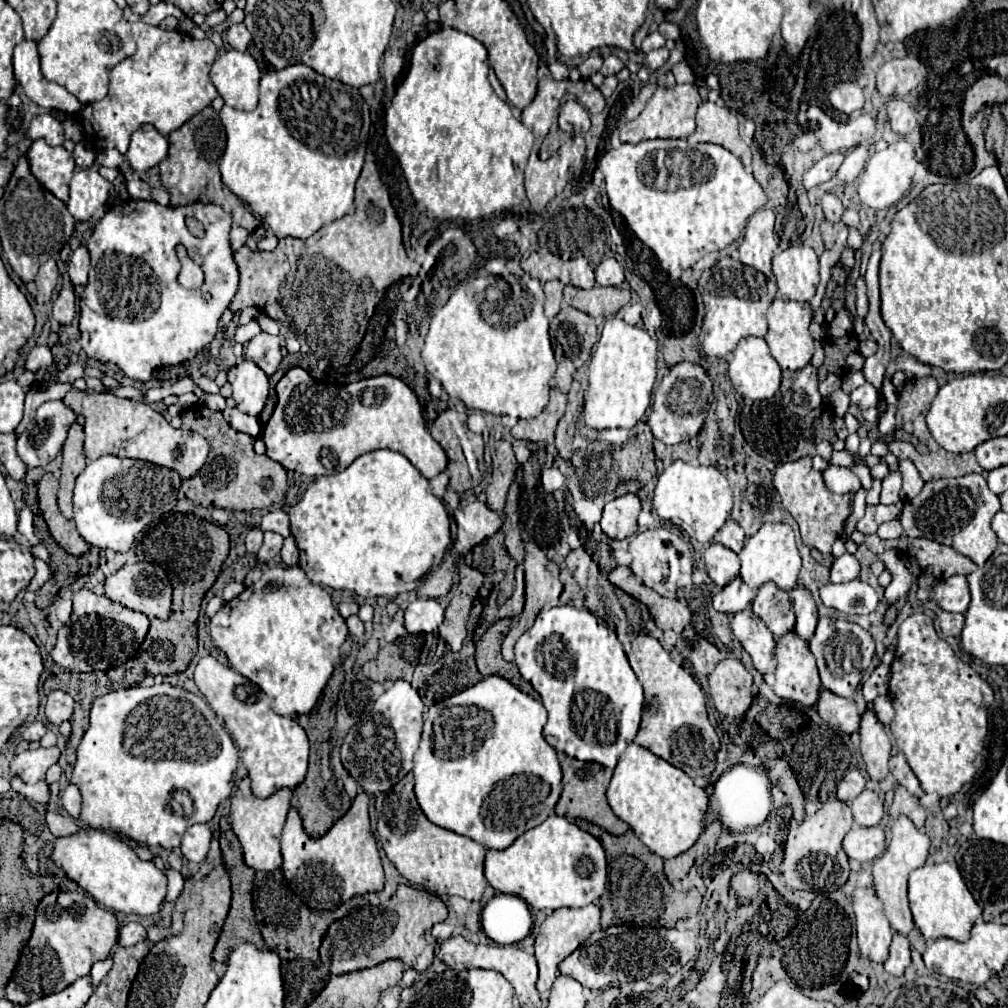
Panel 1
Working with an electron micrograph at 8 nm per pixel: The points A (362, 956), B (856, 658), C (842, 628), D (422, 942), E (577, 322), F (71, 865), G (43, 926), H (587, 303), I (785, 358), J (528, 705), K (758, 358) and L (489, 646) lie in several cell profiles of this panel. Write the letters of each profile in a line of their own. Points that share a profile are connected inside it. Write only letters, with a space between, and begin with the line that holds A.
A D
B C
E
F
G
H
I
J
K
L

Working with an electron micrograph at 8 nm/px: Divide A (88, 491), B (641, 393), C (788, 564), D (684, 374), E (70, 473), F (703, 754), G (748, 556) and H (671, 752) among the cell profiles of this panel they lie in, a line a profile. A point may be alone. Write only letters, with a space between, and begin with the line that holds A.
A
B
C G
D
E
F H

